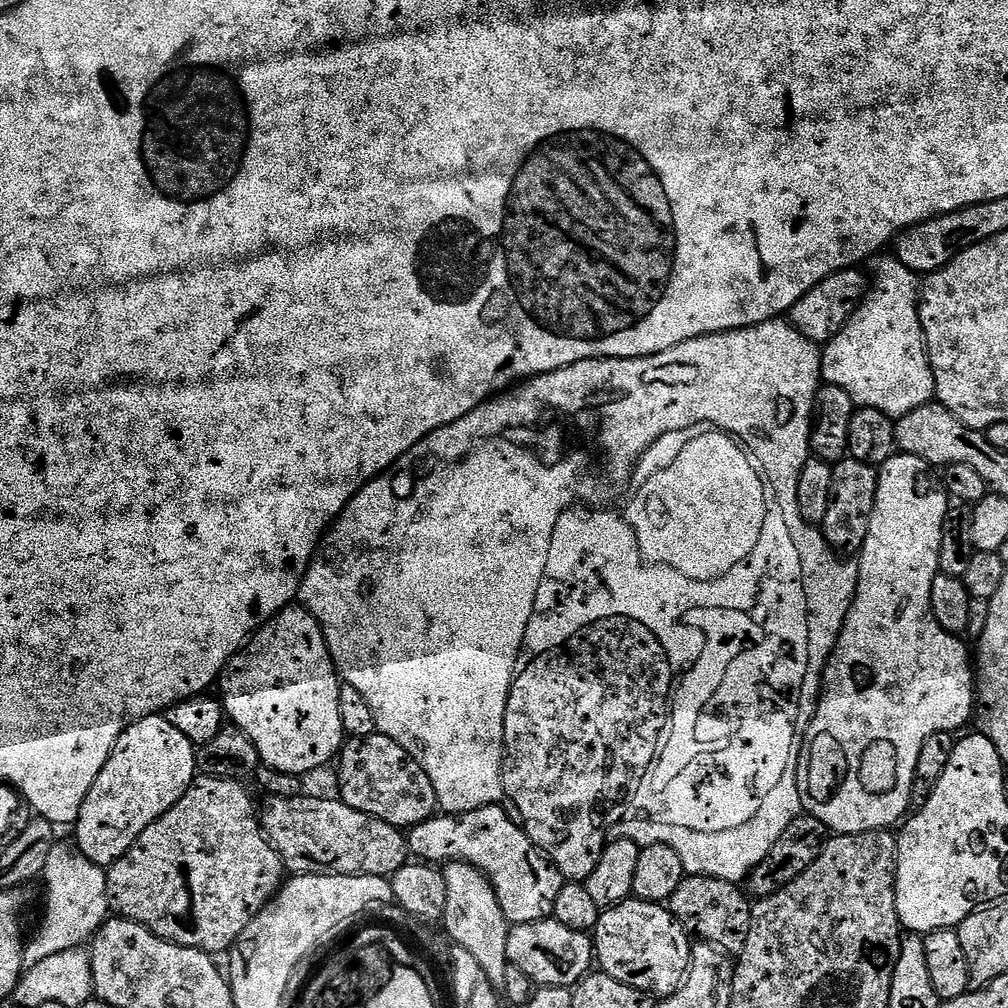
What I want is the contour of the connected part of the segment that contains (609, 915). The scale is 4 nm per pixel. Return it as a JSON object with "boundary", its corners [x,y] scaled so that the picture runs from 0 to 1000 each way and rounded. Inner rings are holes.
{"boundary":[[[624,891],[596,904],[589,922],[589,948],[602,968],[658,990],[679,973],[685,951],[683,933],[684,926],[659,897]]]}

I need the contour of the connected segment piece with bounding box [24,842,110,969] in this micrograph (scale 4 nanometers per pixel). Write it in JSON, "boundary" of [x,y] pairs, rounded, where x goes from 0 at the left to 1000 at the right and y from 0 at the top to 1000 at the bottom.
{"boundary":[[[57,835],[46,851],[42,874],[48,880],[48,898],[44,901],[44,919],[24,941],[25,961],[38,958],[63,942],[83,940],[108,912],[107,866],[100,858],[90,857],[70,836]]]}

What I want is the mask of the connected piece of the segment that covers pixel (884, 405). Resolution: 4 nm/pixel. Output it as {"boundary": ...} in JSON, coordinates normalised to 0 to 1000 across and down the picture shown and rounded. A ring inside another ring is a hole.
{"boundary":[[[882,256],[869,266],[867,288],[857,295],[852,306],[841,316],[841,321],[826,337],[816,342],[813,354],[813,372],[818,382],[834,385],[843,391],[846,402],[866,405],[875,411],[892,415],[922,400],[929,391],[929,376],[925,360],[921,357],[921,342],[917,340],[917,328],[913,318],[913,291],[915,278],[904,270],[894,258]]]}

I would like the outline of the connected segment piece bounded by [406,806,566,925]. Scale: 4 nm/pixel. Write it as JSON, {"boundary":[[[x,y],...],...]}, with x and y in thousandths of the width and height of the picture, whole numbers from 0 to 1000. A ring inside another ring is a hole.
{"boundary":[[[496,800],[475,802],[469,806],[459,806],[457,810],[434,808],[429,813],[413,817],[407,822],[403,829],[405,844],[414,854],[428,855],[433,859],[439,858],[441,855],[469,857],[490,879],[490,887],[494,887],[498,907],[503,911],[505,918],[543,913],[548,909],[550,895],[554,895],[554,883],[558,883],[562,874],[554,862],[542,852],[541,846],[532,840],[529,830],[511,813],[508,814],[498,803],[499,801]]]}

